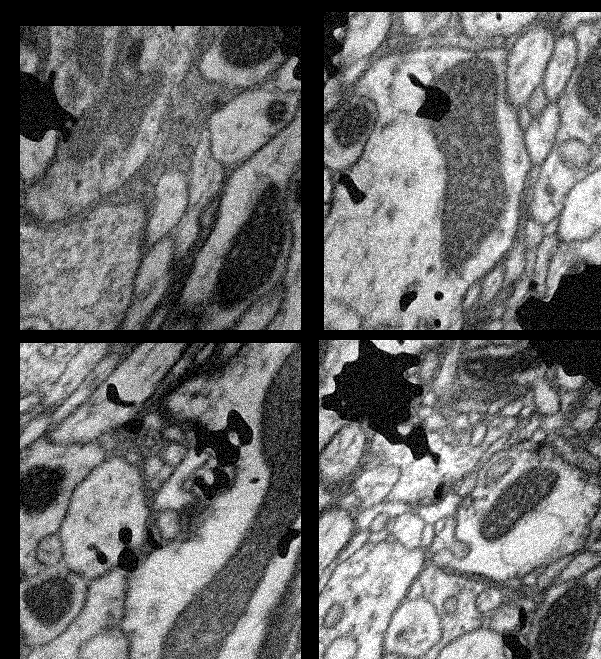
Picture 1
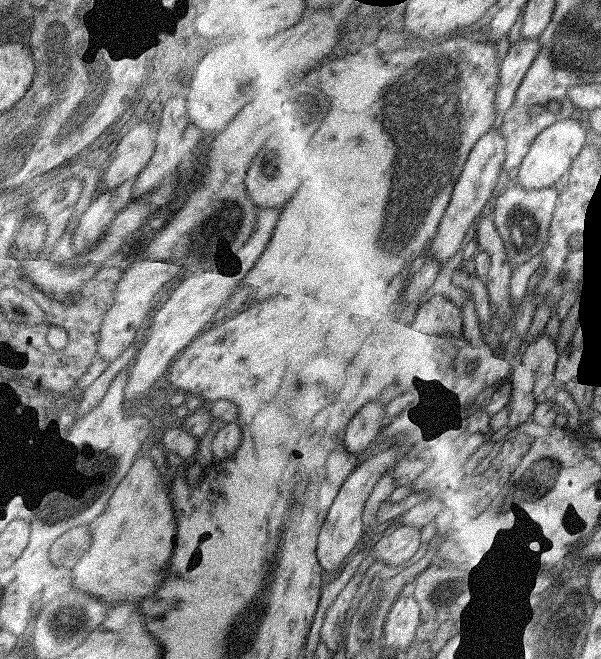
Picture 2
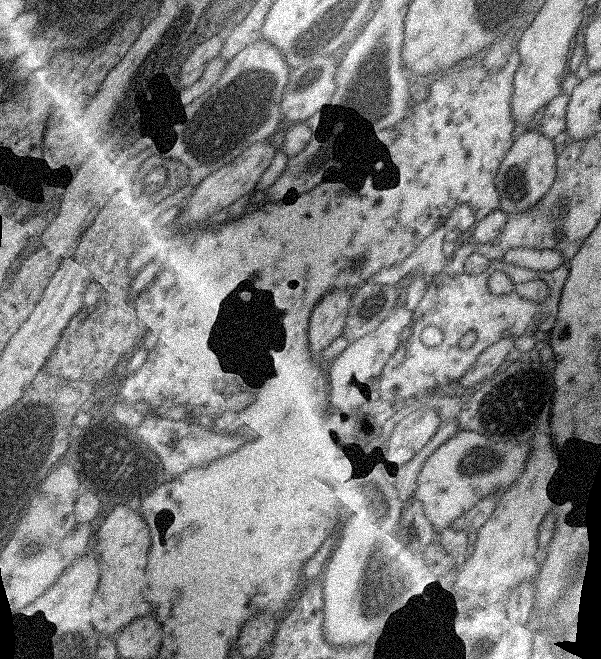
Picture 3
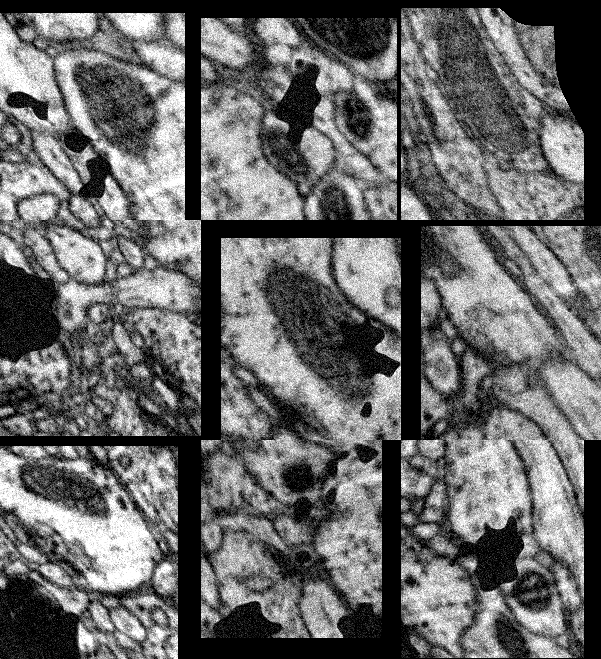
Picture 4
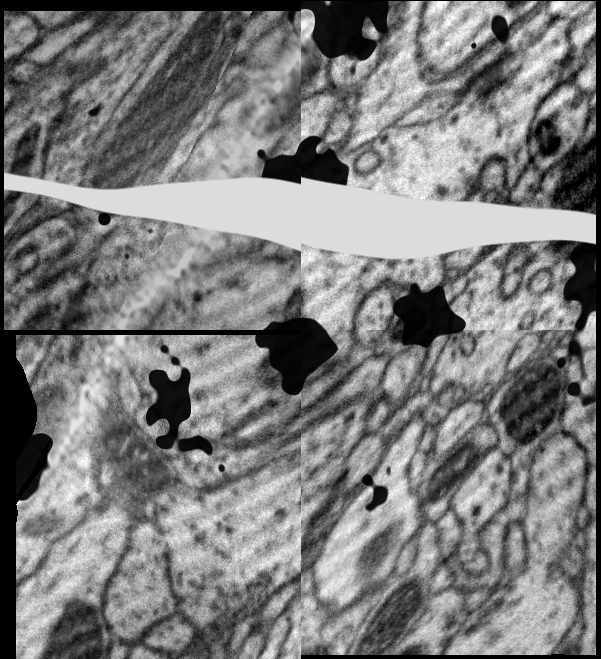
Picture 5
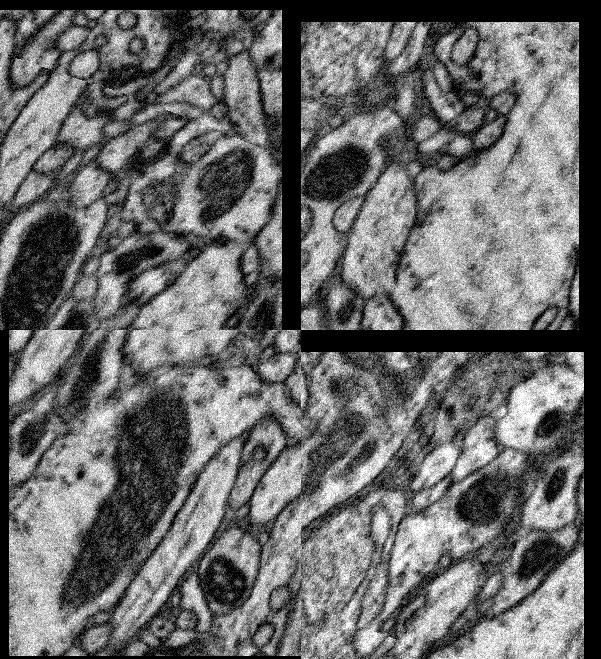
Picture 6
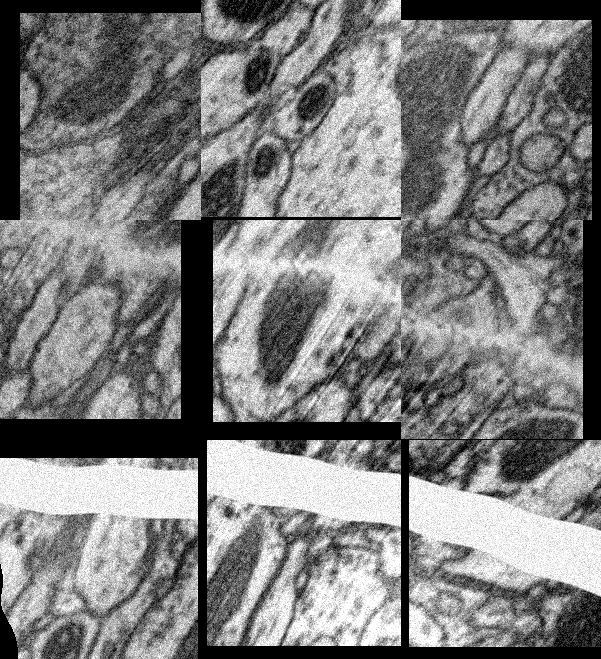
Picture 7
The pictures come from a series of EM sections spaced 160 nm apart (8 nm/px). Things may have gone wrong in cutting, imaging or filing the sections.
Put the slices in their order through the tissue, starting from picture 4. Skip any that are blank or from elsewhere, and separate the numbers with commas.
4, 7, 1, 2, 6, 3, 5

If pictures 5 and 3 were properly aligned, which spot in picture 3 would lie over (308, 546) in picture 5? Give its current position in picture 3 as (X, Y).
(331, 537)

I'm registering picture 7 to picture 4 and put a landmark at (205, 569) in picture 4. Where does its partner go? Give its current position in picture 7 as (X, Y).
(380, 580)

